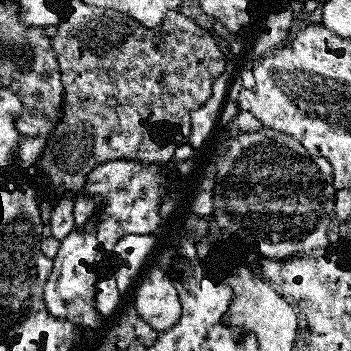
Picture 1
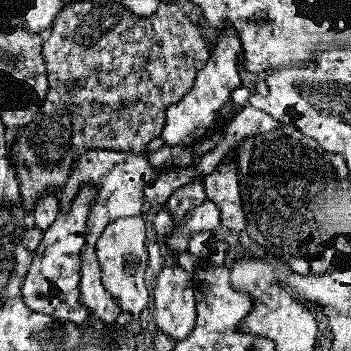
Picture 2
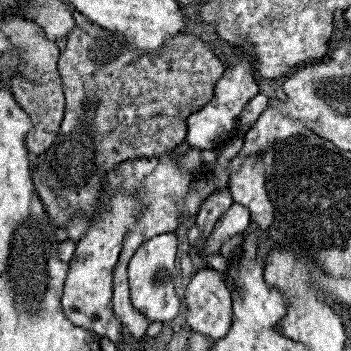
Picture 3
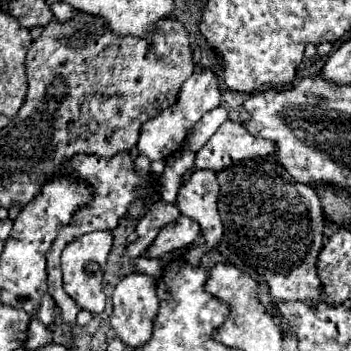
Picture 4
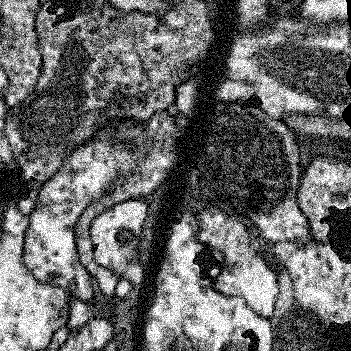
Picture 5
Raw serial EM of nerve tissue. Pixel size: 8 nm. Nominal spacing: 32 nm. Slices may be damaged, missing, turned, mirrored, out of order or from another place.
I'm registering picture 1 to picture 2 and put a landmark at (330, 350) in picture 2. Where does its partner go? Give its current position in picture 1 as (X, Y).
(313, 344)

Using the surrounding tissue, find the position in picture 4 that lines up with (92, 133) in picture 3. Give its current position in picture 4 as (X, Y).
(51, 122)

